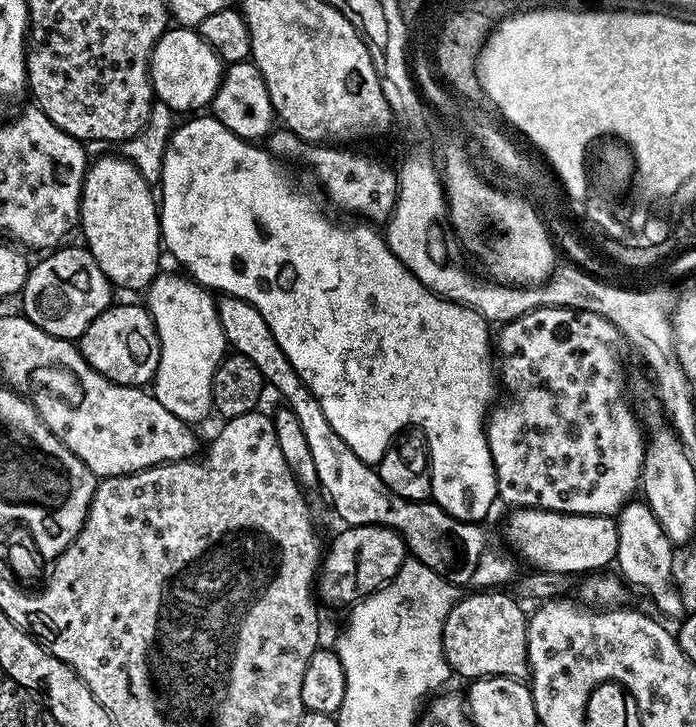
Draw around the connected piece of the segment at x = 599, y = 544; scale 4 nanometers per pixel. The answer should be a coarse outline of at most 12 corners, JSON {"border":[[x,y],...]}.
{"border":[[513,508],[503,539],[533,569],[615,561],[611,516]]}

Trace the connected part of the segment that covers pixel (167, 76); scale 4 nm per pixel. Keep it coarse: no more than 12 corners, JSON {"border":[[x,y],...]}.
{"border":[[169,27],[150,67],[155,99],[207,109],[220,55],[196,28]]}

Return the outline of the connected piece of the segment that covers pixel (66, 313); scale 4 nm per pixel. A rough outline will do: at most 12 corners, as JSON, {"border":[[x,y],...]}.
{"border":[[87,247],[29,267],[22,315],[76,342],[112,307],[114,285]]}

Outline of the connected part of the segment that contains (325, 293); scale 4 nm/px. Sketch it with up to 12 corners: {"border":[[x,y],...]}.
{"border":[[168,140],[163,247],[242,298],[373,466],[497,503],[489,321],[267,147]]}

